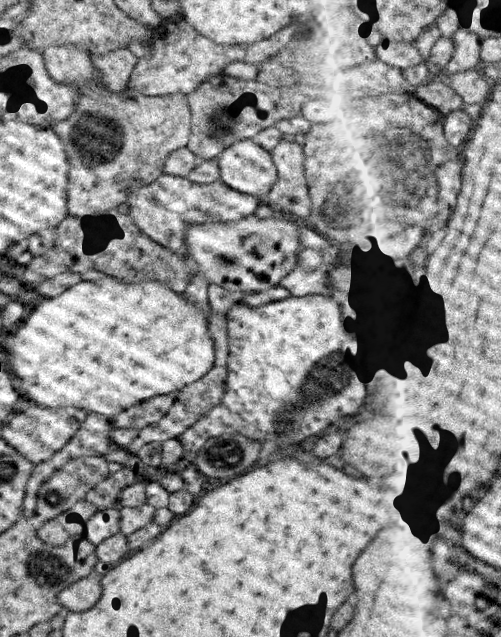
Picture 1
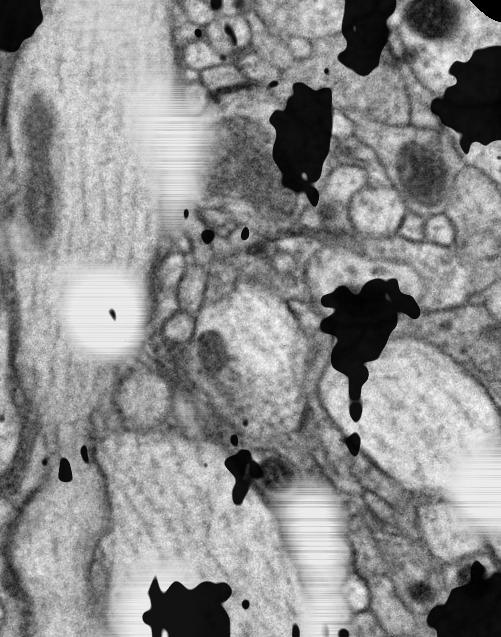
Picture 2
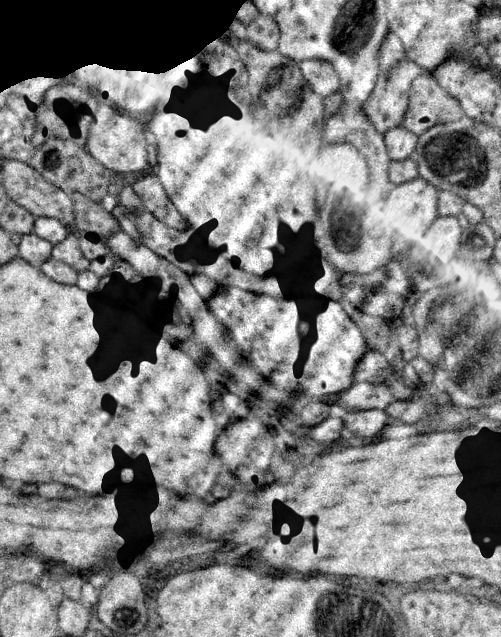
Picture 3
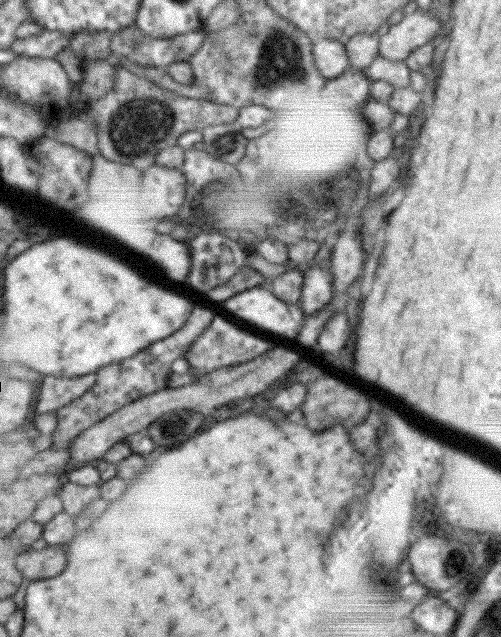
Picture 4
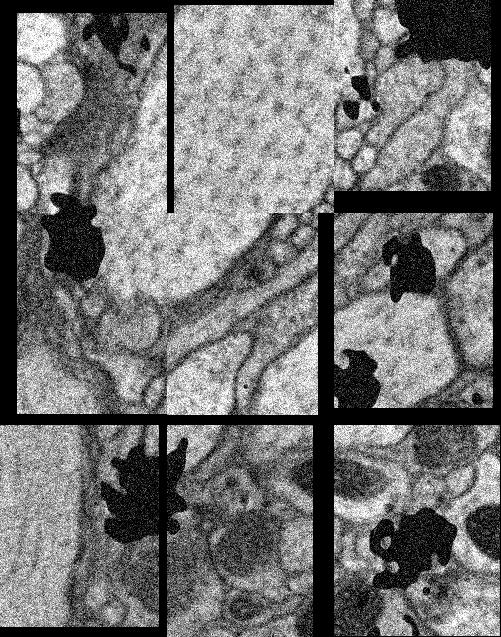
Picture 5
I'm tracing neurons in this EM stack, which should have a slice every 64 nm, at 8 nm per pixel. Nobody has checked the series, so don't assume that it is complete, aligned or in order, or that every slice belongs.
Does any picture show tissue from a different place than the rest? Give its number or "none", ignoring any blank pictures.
none

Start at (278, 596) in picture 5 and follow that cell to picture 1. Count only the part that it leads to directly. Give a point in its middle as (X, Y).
(290, 192)

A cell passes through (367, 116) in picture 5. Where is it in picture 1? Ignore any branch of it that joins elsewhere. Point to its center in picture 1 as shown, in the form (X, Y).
(82, 595)

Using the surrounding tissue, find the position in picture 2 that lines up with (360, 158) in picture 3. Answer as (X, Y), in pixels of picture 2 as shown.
(425, 268)

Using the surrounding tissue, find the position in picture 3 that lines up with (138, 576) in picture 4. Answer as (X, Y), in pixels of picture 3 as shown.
(18, 338)

